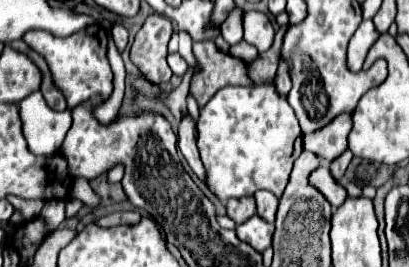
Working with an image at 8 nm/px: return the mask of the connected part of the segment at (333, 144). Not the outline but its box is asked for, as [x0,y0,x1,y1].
[303,113,351,161]

